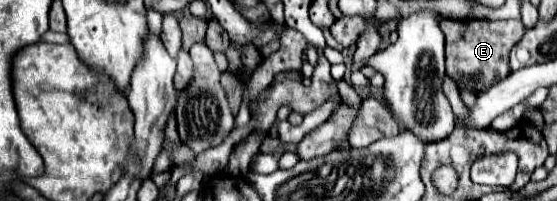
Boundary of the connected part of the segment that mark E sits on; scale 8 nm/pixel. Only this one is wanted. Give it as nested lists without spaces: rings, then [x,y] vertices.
[[[442,19],[440,21],[440,29],[446,35],[446,75],[456,81],[462,83],[466,89],[470,91],[486,91],[492,83],[508,77],[510,65],[508,65],[508,57],[512,47],[522,39],[524,35],[524,25],[522,21],[484,21],[484,19]]]

